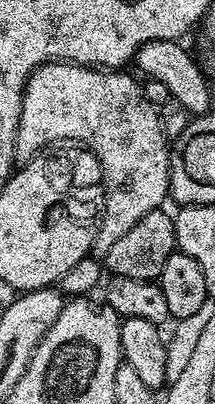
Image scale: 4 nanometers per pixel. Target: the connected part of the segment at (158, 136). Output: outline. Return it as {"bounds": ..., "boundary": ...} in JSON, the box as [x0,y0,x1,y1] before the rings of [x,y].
{"bounds":[16,63,172,257],"boundary":[[[45,63],[28,77],[22,94],[22,116],[16,137],[16,155],[19,160],[32,159],[51,145],[73,141],[93,151],[102,162],[102,170],[108,176],[108,198],[98,224],[98,235],[94,239],[93,254],[98,257],[105,257],[108,249],[112,249],[112,245],[116,245],[116,241],[120,241],[120,237],[124,237],[124,233],[128,233],[128,229],[132,229],[140,217],[159,210],[163,206],[162,202],[167,202],[170,190],[172,147],[162,128],[159,108],[148,101],[143,84],[137,83],[126,73],[122,69],[83,67],[81,63]]]}

